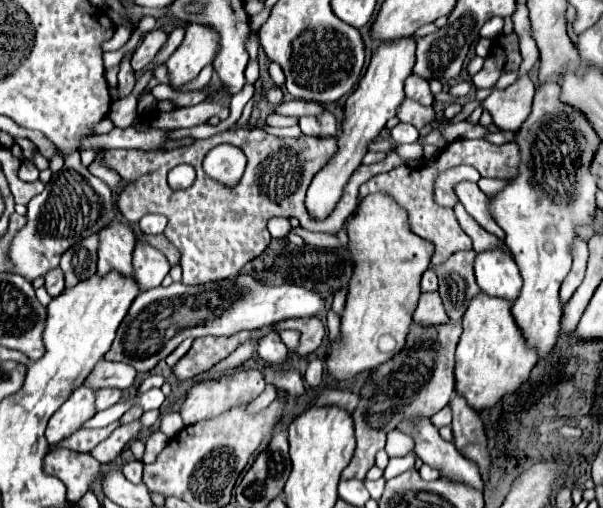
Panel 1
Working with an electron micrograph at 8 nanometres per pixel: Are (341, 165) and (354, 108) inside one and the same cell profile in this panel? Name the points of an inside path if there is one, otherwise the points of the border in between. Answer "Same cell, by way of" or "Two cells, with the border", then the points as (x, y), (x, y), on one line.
Same cell, by way of (357, 134)

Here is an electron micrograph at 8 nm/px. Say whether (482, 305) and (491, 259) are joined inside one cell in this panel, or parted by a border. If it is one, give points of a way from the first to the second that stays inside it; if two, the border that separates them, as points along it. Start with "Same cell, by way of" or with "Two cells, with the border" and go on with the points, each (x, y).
Two cells, with the border (481, 291), (484, 291), (484, 294), (487, 294), (488, 296), (509, 300), (512, 304)

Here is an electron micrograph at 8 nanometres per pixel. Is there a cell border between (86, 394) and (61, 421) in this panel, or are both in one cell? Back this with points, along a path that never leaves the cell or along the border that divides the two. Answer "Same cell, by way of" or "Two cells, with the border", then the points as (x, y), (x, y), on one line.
Same cell, by way of (84, 404)

